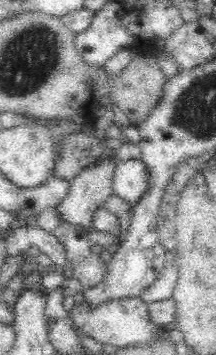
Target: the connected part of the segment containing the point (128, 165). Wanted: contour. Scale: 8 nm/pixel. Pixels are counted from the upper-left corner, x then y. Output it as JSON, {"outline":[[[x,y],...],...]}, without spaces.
{"outline":[[[119,159],[113,175],[113,193],[134,205],[147,190],[147,170],[140,159]]]}

